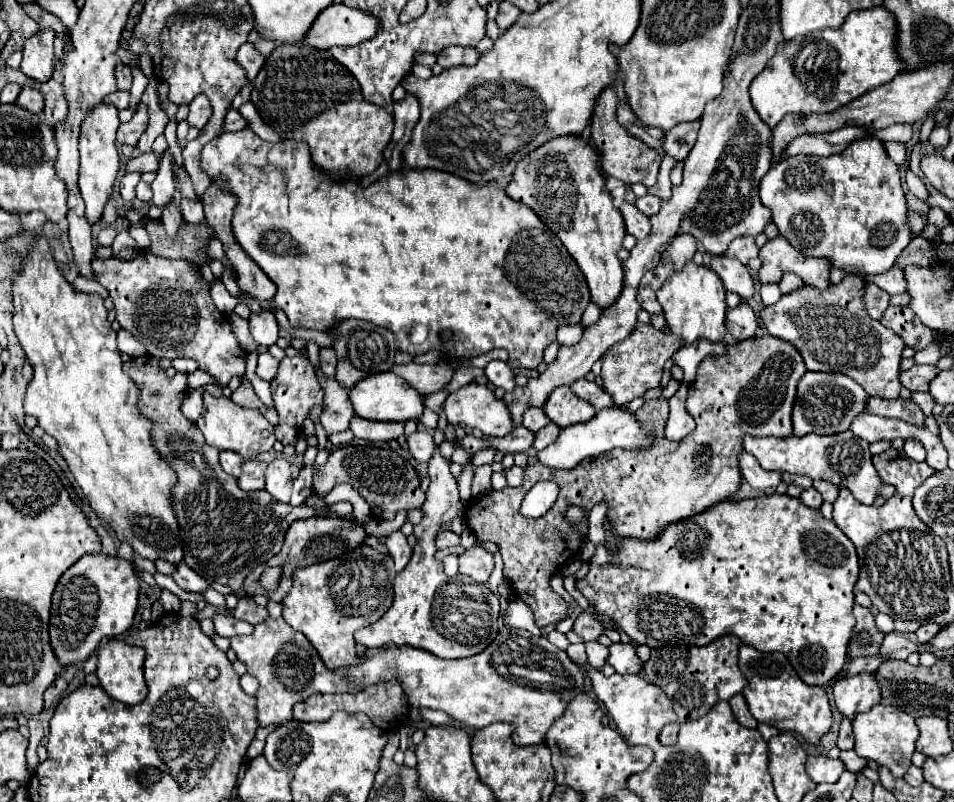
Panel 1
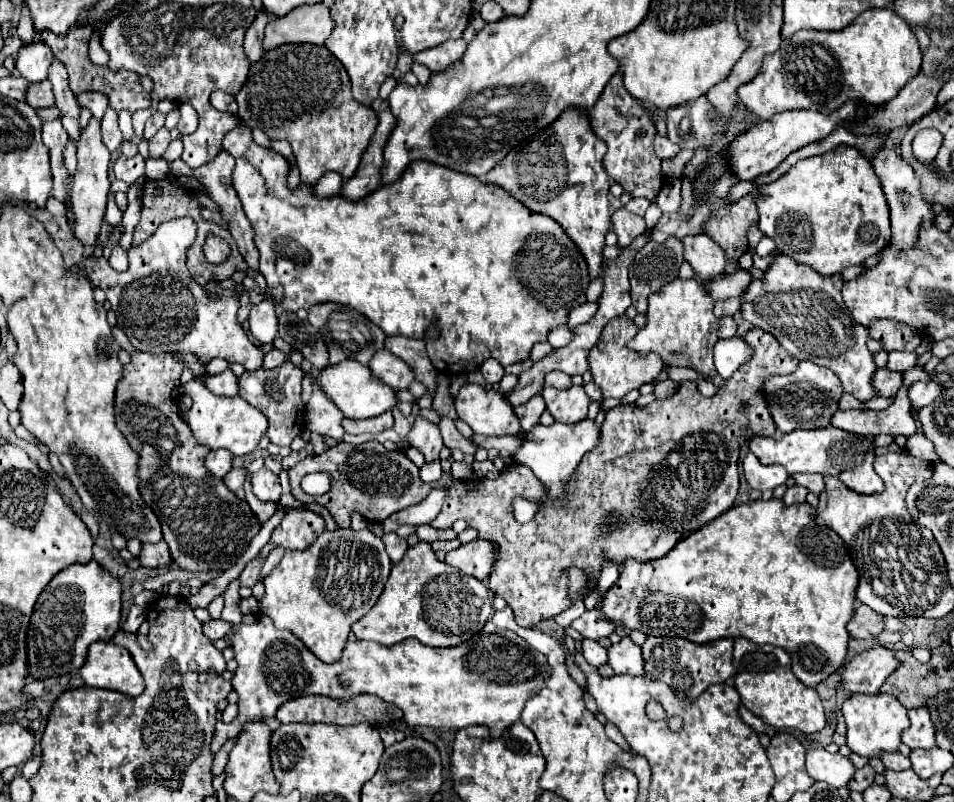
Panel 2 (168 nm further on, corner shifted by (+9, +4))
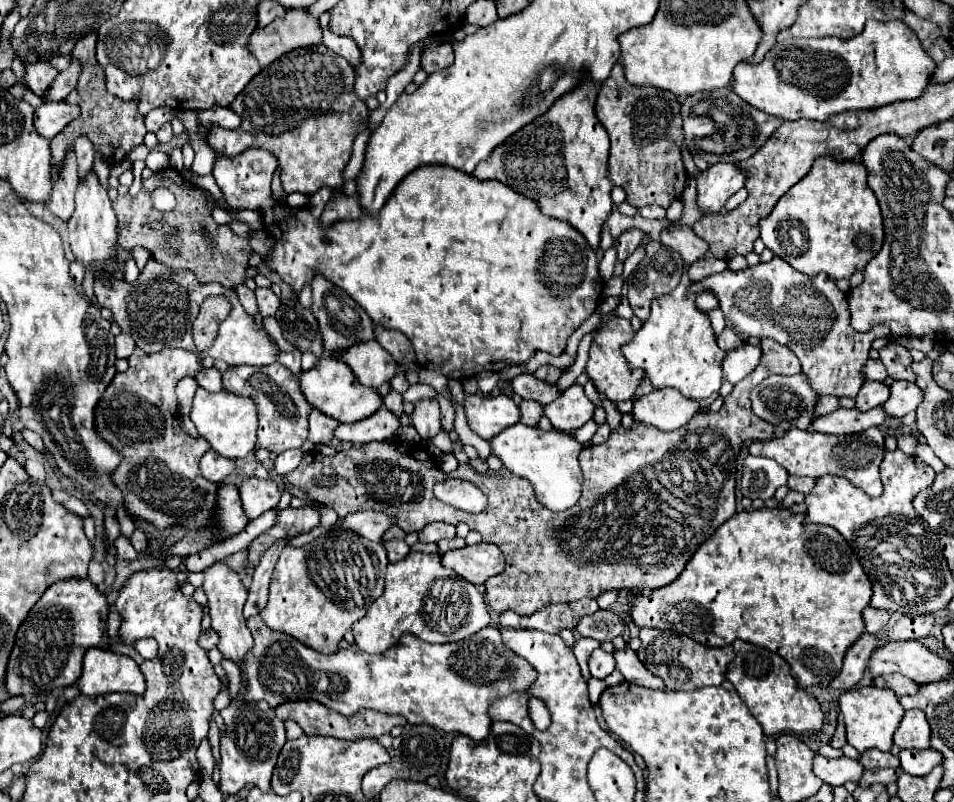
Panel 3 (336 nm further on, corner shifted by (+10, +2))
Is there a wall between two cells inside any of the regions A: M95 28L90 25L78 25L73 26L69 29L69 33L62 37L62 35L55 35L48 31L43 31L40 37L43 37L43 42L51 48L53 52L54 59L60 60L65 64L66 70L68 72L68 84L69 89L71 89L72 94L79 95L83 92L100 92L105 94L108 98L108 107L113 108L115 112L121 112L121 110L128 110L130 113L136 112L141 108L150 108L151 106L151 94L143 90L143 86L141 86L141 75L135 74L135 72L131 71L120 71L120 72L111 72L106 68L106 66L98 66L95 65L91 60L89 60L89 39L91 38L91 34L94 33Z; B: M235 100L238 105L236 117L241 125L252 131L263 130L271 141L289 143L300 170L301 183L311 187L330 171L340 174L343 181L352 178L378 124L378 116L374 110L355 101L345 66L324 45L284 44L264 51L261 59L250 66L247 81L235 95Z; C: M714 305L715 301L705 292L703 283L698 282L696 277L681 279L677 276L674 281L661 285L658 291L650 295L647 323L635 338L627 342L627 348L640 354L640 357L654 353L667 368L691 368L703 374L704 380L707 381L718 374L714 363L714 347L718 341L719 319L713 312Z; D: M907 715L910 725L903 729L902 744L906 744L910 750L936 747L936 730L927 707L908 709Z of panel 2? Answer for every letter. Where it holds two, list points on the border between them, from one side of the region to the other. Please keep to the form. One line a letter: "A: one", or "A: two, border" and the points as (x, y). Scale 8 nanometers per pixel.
A: one
B: one
C: one
D: one

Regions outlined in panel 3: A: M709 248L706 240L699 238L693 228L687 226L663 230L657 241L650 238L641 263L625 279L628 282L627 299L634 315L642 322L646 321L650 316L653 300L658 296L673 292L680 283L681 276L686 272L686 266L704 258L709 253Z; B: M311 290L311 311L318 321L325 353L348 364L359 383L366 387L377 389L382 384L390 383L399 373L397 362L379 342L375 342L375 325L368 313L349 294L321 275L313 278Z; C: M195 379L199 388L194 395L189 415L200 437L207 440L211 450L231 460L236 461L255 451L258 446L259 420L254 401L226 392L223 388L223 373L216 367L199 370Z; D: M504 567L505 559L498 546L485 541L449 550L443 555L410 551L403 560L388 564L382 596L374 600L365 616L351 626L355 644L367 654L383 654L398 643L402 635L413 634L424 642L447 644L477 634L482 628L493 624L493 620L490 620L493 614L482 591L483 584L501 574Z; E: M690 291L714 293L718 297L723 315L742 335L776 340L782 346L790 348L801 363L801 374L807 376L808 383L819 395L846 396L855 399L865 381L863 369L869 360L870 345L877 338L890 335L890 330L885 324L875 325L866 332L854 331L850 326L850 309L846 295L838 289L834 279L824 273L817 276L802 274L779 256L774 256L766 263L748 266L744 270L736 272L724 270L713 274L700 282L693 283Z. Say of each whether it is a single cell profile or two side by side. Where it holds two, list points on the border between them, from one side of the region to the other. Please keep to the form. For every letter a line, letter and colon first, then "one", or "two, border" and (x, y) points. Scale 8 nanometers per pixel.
A: two, border (658, 240), (669, 245), (686, 265)
B: two, border (374, 341), (368, 340), (356, 343), (338, 357)
C: two, border (199, 387), (203, 387), (211, 392), (223, 390)
D: two, border (441, 555), (441, 562), (447, 568), (481, 588)
E: one

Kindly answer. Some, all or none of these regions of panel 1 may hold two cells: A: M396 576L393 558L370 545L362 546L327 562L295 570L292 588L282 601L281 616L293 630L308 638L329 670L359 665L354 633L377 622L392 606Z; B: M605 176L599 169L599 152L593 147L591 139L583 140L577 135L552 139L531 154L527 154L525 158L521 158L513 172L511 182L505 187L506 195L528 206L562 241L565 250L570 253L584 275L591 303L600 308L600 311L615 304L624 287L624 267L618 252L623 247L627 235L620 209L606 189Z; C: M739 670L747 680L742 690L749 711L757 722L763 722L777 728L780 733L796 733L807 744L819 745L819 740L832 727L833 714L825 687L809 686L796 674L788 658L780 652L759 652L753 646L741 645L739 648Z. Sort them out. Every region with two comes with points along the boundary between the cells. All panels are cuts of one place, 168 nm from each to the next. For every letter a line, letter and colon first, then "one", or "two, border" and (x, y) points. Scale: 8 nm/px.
A: one
B: one
C: one

